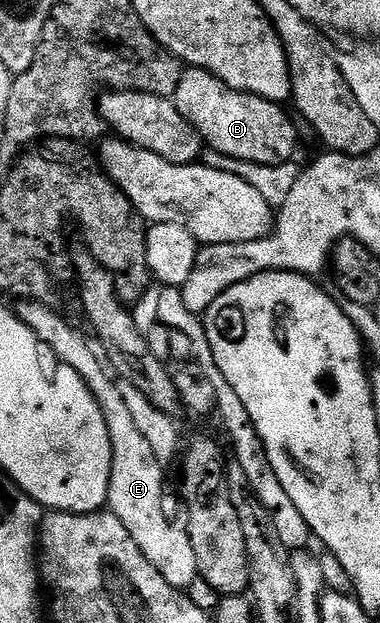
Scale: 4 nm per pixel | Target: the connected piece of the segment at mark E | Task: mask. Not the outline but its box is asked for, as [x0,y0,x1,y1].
[18,301,199,589]

